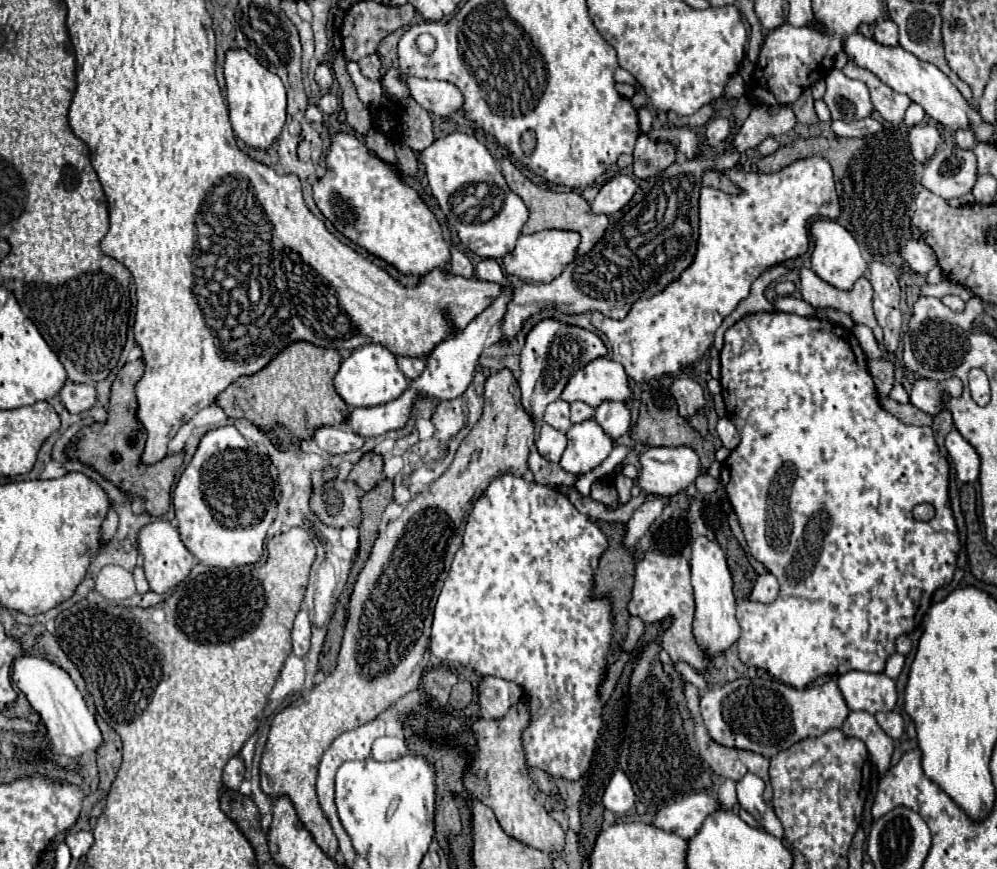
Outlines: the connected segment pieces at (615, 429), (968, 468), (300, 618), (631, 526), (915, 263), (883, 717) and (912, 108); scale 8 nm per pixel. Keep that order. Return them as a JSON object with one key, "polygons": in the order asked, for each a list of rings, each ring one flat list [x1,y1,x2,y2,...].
{"polygons":[[[602,402,596,408,594,420,612,440,616,440,630,428,630,410,624,402]],[[956,428,946,436,946,450,954,462,956,478,962,482,976,482,980,476,980,456]],[[302,608,294,620,294,628,292,628,292,652,298,658,304,658,310,650,310,636,312,636,312,628,310,628,310,618,308,618,308,608]],[[656,498,650,502,644,502,630,518,628,522,628,532,624,538,626,546,636,546,638,540,644,536,644,532,650,528,650,524,662,514,662,508,668,504,670,500,666,498]],[[910,242,910,246,906,250,910,252,910,256,904,258,904,260,918,274,926,274,938,264,934,250,928,244,924,244,924,242]],[[878,712,876,714,876,720,878,724,884,728,884,732,892,738,900,738,902,732,904,732,904,720,898,712]],[[912,102,912,104,908,106,908,110,906,110,906,116,904,116,906,126,916,126,918,122,922,122,922,118,924,118,924,110,922,110,922,106]]]}

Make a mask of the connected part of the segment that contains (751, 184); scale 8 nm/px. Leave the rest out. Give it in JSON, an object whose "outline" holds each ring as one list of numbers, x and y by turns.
{"outline":[[818,156,798,160,772,174,742,172,738,168,732,168,726,174,742,190,742,194,732,196,714,188,701,188,698,248,692,264,680,274,680,278,670,282,664,292,646,300,636,300,630,314,626,314,622,320,608,318,602,312,592,312,592,324,606,334,612,346,612,358,626,368,626,374,634,382,646,382,662,374,676,374,684,364,692,364,704,356,712,346,714,332,722,324,724,316,728,316,738,302,748,296,750,284,770,266,798,258,808,250,810,220,818,216,834,220,840,214,832,168]]}

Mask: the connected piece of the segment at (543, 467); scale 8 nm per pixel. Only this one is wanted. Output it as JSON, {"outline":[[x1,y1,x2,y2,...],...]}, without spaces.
{"outline":[[536,450,530,452,530,470,534,474,534,480,544,486,558,486,558,484,574,484,578,478,574,474,568,474,560,468,560,464,546,462]]}

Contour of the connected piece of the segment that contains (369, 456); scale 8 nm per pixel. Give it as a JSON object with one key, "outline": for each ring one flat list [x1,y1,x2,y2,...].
{"outline":[[366,452,360,462,356,462,354,470,350,472,348,480,356,482,362,492,368,492,370,488,376,486,376,482,380,482,384,478,384,470,382,470,382,456,374,454,374,452]]}

